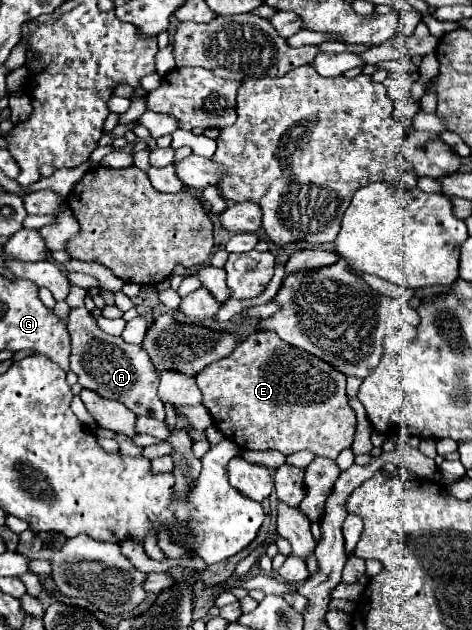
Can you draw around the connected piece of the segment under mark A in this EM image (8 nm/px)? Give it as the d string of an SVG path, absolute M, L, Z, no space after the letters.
M72 308L70 320L68 320L68 332L72 338L70 370L78 376L78 384L82 388L94 390L102 398L118 400L126 404L132 412L142 412L144 416L152 414L158 420L166 418L164 404L156 396L158 376L154 372L154 366L148 354L140 346L126 344L122 338L102 332L96 326L94 316L86 308Z

